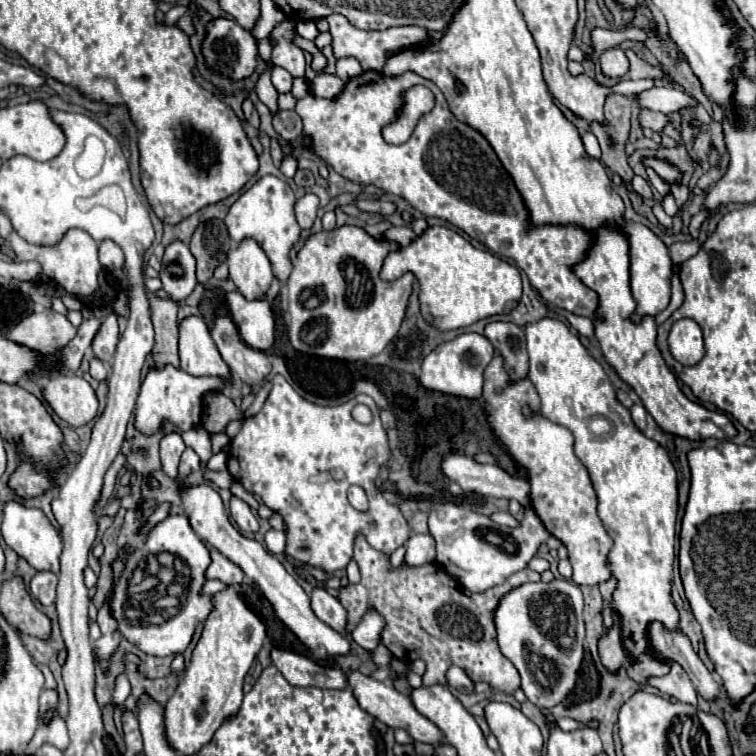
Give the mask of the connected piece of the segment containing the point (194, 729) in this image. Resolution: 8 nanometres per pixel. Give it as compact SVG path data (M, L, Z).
M233 584L211 596L213 610L203 622L203 632L185 666L183 678L165 706L165 732L171 746L183 754L195 754L211 740L223 720L237 712L243 698L243 678L267 636L263 620L247 606Z

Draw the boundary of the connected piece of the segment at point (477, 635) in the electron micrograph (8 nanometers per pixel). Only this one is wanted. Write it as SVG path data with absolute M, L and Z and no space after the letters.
M363 536L355 540L355 560L361 570L361 582L341 586L337 594L341 606L347 610L347 632L353 632L363 616L369 610L375 610L385 618L381 642L399 660L411 662L421 658L429 666L429 686L445 684L445 670L437 668L459 666L471 676L471 680L489 682L493 690L513 694L513 690L519 688L519 672L515 672L511 660L507 660L495 644L491 608L495 608L503 592L509 592L525 582L537 582L539 574L535 570L519 570L503 584L471 594L435 562L427 562L423 566L409 566L407 562L401 562L399 568L391 568L389 556L371 548Z

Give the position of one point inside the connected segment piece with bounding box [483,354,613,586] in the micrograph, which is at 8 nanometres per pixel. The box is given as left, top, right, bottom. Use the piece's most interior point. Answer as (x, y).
(562, 495)

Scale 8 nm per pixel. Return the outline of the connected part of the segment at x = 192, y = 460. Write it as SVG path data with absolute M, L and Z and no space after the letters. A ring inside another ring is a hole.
M185 448L183 456L181 456L181 464L179 464L179 472L181 476L189 476L191 472L199 470L199 464L201 464L201 458L197 456L197 452L193 448Z

